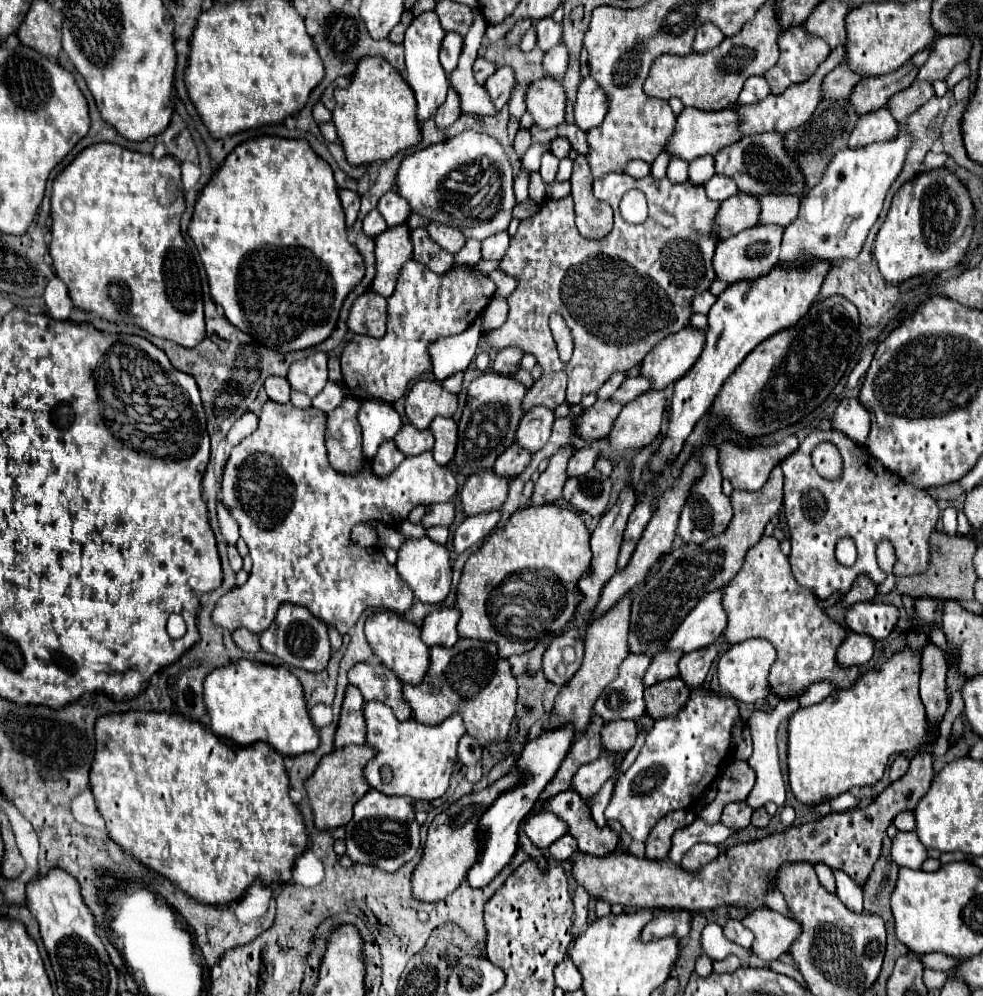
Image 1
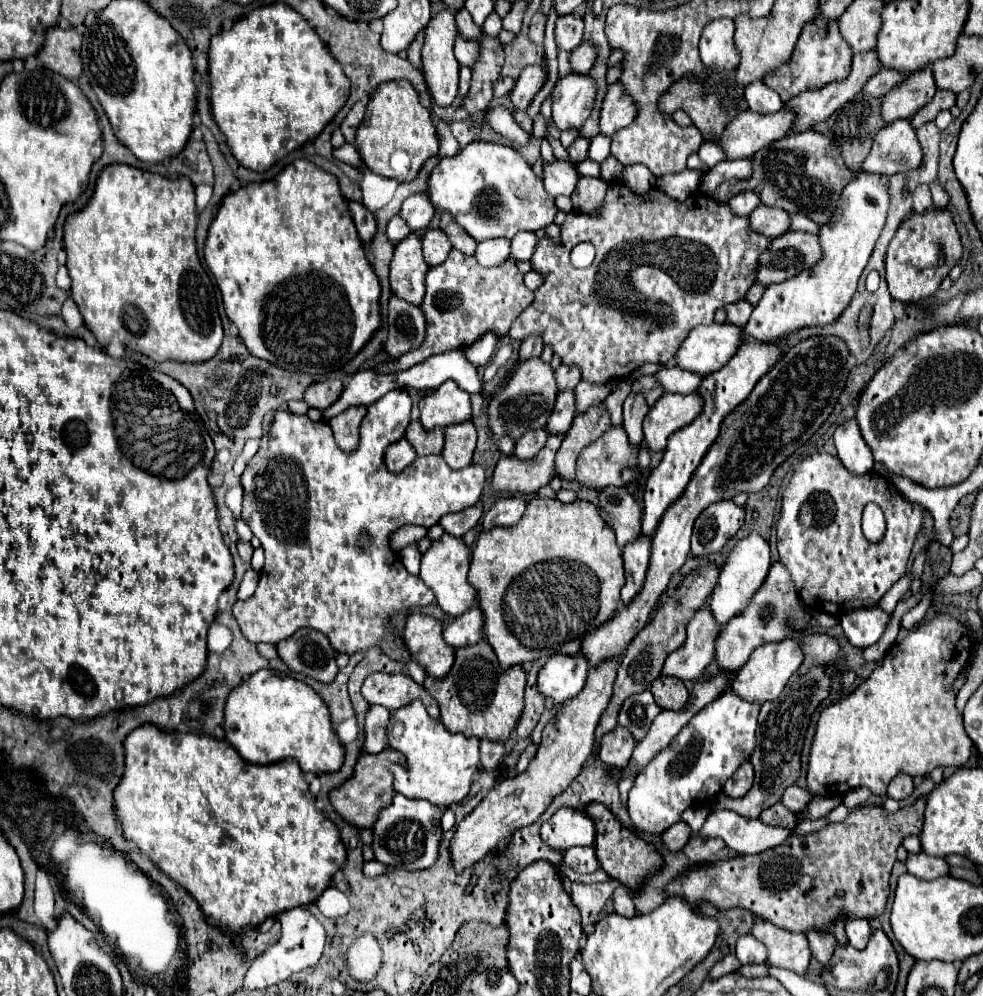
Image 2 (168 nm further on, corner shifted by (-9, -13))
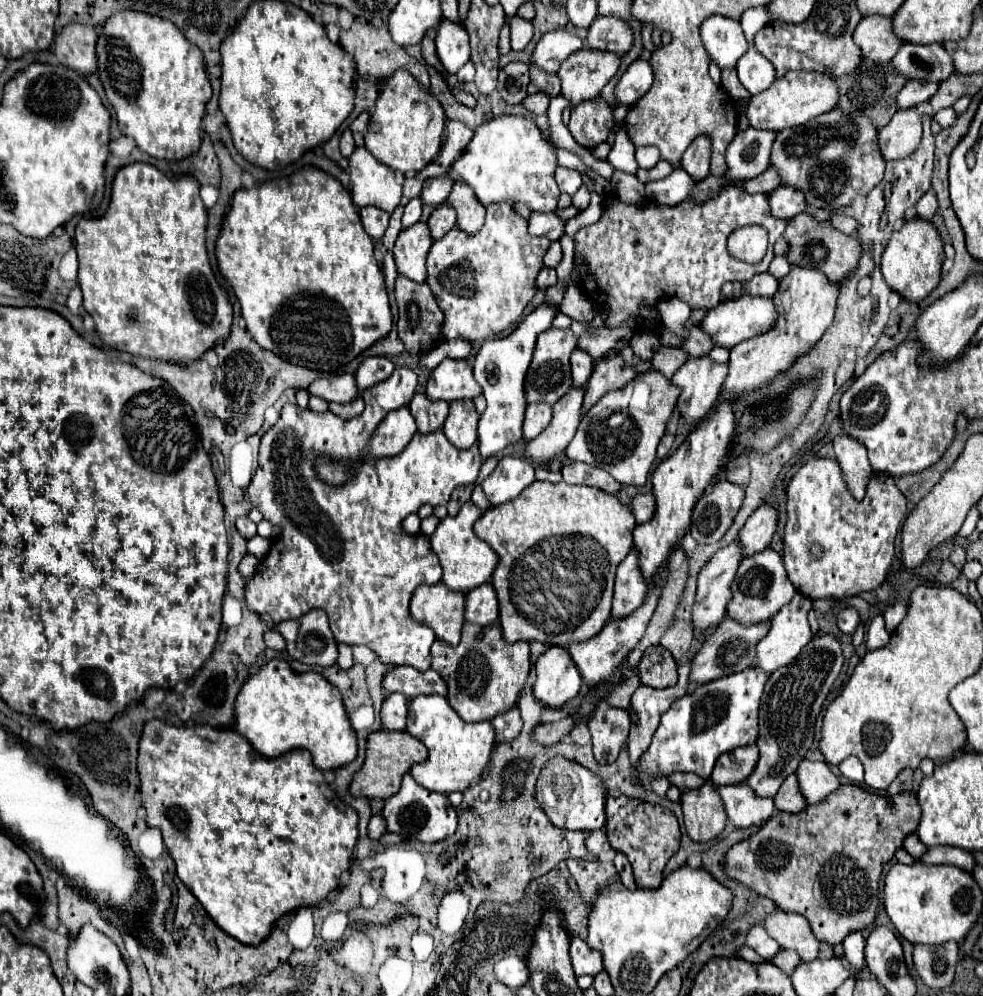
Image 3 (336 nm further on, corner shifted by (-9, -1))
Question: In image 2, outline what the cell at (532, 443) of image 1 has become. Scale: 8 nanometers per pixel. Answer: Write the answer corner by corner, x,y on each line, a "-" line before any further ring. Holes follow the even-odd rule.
575,390
559,392
555,410
547,422
547,432
551,434
567,432
567,428
571,428
573,416
575,416

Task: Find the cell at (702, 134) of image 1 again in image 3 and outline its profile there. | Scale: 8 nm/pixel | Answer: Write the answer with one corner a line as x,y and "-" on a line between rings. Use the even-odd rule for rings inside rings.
791,72
787,78
775,80
765,92
759,92
749,98
745,116
749,120
749,126
769,132
779,132
783,128
793,128
809,122
811,118
831,110
837,104
837,88
833,78
825,74
813,74
813,72

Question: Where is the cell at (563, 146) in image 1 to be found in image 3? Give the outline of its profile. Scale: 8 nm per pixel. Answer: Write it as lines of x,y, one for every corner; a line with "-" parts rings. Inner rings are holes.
595,98
571,110
571,122
567,128
581,146
595,148
597,144
605,142
613,124
615,120
609,104
599,104
599,98

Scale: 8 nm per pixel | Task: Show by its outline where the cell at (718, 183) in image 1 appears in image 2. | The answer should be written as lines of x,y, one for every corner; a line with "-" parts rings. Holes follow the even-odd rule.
745,190
745,192
739,192
737,196
733,196
729,202
727,202
735,214
741,214
741,216
749,216
759,204
759,194
757,192
751,192
751,190

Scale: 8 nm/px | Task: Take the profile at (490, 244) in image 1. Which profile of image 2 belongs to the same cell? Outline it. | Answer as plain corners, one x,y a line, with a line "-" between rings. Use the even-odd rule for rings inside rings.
519,232
513,242
511,242
511,252
515,254
517,260
529,260
535,252
539,238
533,232

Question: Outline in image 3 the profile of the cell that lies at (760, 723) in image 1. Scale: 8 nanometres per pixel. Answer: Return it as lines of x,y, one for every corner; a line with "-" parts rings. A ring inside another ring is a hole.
803,760
795,772
799,782
799,792
805,798
807,806
815,806
823,802
831,792
835,792
841,784
837,776
825,762
809,762

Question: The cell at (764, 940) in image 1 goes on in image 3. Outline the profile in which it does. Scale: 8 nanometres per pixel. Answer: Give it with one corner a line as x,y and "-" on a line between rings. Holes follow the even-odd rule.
775,910
765,918
763,928
783,950
795,950
803,962
817,958
819,940
813,936
811,926
803,916

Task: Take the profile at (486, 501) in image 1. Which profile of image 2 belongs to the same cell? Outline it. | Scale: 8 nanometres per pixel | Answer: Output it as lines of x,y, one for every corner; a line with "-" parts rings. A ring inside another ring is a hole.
549,434
547,444
539,450
539,456
531,460
519,460
515,456
503,456
495,468
491,488
499,494
535,494
547,486
555,472
555,452
563,442
563,434

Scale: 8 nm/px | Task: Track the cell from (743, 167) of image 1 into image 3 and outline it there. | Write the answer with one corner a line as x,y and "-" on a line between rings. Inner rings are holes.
829,110
803,126
777,132
773,142
769,168
779,172
783,186
803,190
805,200
813,208
845,208
861,194
867,196
881,180
885,162
877,148
877,132
861,114
845,114

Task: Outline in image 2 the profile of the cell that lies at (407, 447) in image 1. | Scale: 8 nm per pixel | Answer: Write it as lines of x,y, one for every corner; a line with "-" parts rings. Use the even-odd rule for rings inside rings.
413,420
407,426
405,438
411,442
415,448
417,456
431,456
431,454
441,454
443,448
443,428
431,428
425,430
419,420

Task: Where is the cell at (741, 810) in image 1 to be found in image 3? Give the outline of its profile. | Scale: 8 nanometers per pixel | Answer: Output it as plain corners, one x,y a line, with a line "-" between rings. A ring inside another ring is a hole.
825,634
825,636
815,636
787,668
779,668
775,674
769,676
759,706
757,746
761,750
761,758
753,774
745,780
747,786
757,796
775,796
783,780
795,774
795,768
805,758
805,752
813,744
815,718
833,682
841,674
843,664
845,658
841,652
841,644
831,634

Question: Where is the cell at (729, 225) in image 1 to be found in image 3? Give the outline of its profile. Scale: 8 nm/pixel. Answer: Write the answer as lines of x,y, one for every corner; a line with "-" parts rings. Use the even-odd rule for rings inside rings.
779,186
773,192
767,194
769,198
769,206
771,206
771,214
775,218
783,218
789,220
797,214
801,214
807,204
803,200
803,192
799,192
797,188
787,188
787,186

